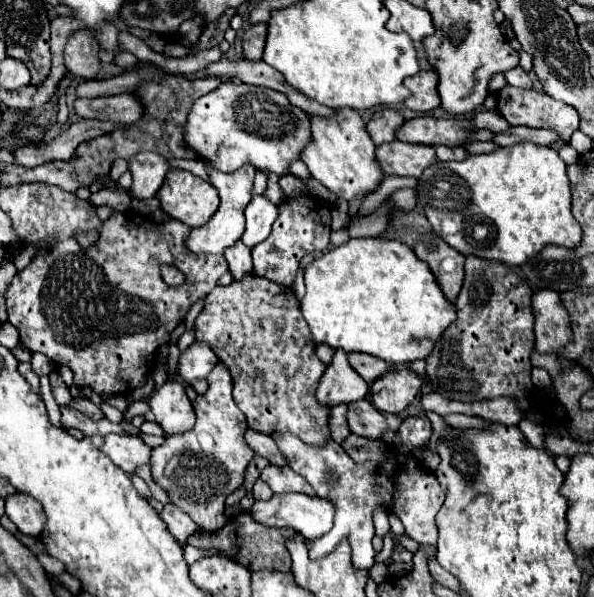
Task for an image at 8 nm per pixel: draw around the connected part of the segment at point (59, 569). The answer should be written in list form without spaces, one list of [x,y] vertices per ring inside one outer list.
[[[47,554],[37,556],[37,560],[41,562],[41,566],[45,568],[45,572],[47,572],[47,574],[57,575],[65,571],[65,566],[61,561],[51,558],[51,556],[47,556]]]

